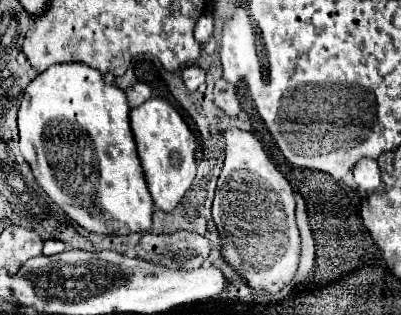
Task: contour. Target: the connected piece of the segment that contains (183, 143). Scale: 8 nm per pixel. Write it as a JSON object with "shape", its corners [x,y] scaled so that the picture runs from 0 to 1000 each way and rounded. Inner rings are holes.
{"shape":[[[374,311],[354,337],[324,349],[324,400],[334,419],[344,495],[354,514],[354,540],[364,559],[369,603],[379,616],[384,654],[394,667],[424,673],[439,660],[459,610],[474,597],[489,559],[489,438],[444,362],[434,337],[424,337],[409,311]]]}

